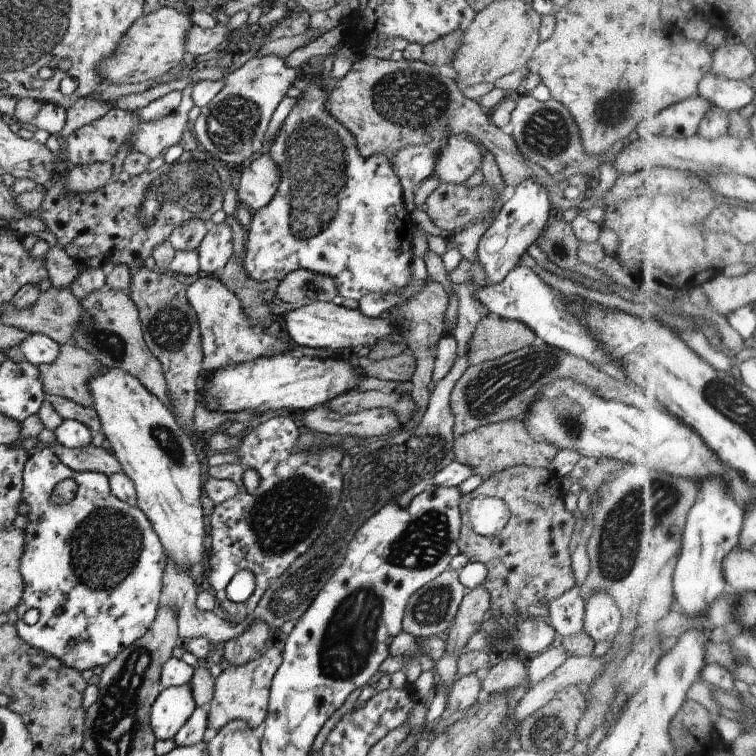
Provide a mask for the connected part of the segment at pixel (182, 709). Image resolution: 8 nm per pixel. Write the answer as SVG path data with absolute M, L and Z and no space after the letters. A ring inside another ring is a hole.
M189 684L164 689L151 706L151 727L157 740L173 739L196 707Z

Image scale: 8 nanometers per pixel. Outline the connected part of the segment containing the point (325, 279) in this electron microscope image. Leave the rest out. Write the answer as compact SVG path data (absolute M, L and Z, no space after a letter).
M298 269L279 282L273 295L284 302L303 307L316 301L330 302L338 294L336 281L330 275Z

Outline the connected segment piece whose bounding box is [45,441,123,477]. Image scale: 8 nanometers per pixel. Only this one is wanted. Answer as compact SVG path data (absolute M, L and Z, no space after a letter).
M56 441L56 443L52 443L45 448L48 447L72 470L80 472L96 471L104 473L108 477L114 473L123 473L121 464L114 455L103 447L96 447L92 443L80 448L70 448Z

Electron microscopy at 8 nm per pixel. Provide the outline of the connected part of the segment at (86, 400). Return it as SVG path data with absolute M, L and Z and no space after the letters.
M62 343L59 355L50 364L37 365L46 394L64 397L76 404L92 407L87 382L100 371L107 369L87 350L72 343Z

